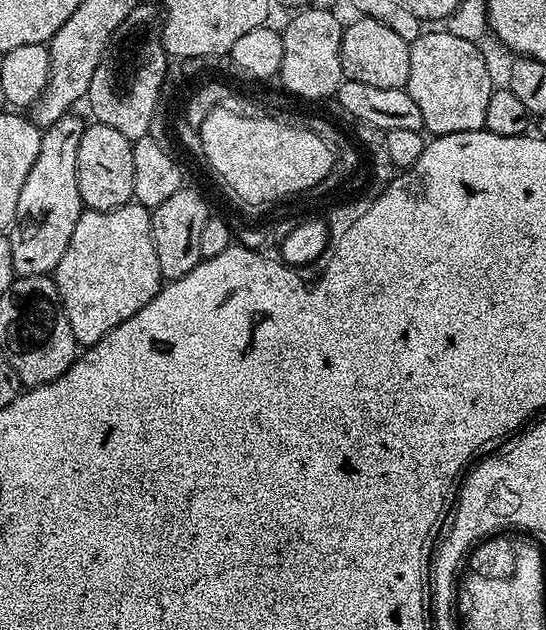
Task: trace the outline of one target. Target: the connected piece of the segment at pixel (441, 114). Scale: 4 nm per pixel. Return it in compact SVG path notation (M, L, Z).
M424 31L410 45L407 92L421 110L423 128L432 137L458 132L477 132L485 122L485 106L493 91L491 72L478 43L457 38L449 31Z

